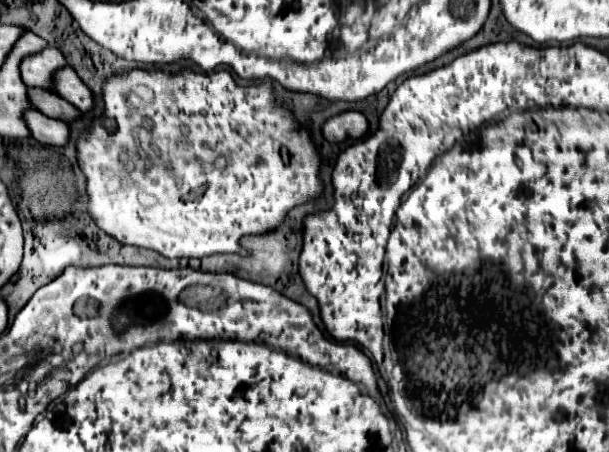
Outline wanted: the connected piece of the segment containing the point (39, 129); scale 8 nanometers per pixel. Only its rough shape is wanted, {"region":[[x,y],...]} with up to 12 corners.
{"region":[[29,108],[23,116],[31,138],[63,146],[69,126]]}

